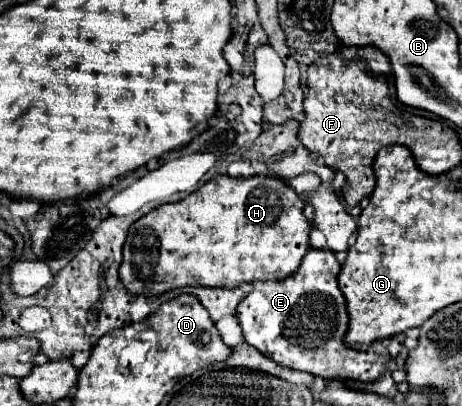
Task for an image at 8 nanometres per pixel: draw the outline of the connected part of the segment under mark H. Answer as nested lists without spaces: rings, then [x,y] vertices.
[[[216,175],[178,203],[168,203],[140,217],[128,231],[120,279],[134,295],[160,295],[184,285],[236,287],[246,281],[284,281],[296,273],[310,247],[312,225],[304,215],[304,201],[278,177]]]

